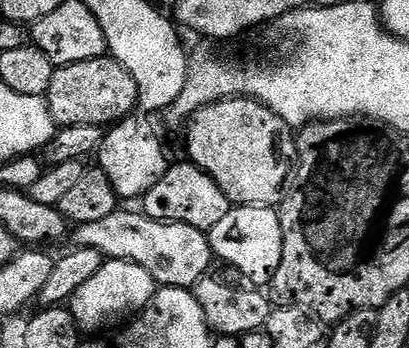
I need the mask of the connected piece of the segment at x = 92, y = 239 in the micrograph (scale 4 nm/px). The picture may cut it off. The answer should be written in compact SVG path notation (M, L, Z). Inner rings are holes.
M119 211L108 215L104 219L96 219L96 223L84 223L73 230L72 241L73 237L73 244L77 248L95 249L102 253L103 258L112 261L131 261L140 267L144 267L144 271L148 271L148 275L152 275L154 282L162 287L193 290L194 284L201 277L207 276L211 272L210 261L212 262L212 254L210 252L210 239L203 230L196 227L188 227L184 223L157 221L147 217L141 211L135 211L135 213Z

